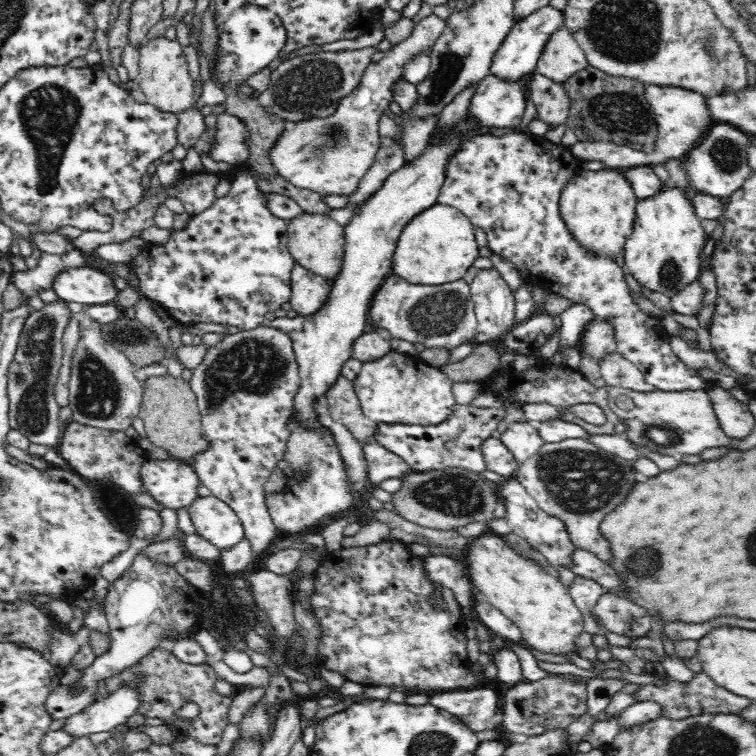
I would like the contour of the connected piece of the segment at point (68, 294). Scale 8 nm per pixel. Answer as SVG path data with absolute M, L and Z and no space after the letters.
M92 266L66 267L59 271L51 285L59 299L87 306L112 302L119 292L114 278Z

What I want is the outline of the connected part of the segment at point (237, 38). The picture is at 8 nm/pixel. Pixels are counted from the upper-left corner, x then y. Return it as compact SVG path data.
M248 6L239 9L228 17L228 21L217 25L218 49L216 55L217 64L211 67L212 78L218 84L230 84L240 88L241 82L250 74L256 74L258 70L269 67L276 60L278 53L287 44L287 28L282 20L273 11L268 11L258 6Z

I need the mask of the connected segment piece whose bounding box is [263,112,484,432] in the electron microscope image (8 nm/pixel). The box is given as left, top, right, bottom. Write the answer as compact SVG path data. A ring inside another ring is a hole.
M470 112L466 113L459 121L456 121L452 128L446 130L446 132L447 126L444 125L444 128L440 130L440 133L442 133L440 136L439 134L434 134L434 142L431 135L428 146L422 150L422 154L418 158L414 158L410 162L404 161L404 164L392 172L392 174L389 174L371 195L368 195L355 206L353 215L343 226L345 234L343 265L340 275L331 281L332 292L328 302L326 302L326 306L322 306L318 313L312 314L310 317L303 317L302 315L293 318L286 316L282 318L276 317L263 323L286 331L292 340L292 350L295 352L299 368L299 383L296 394L293 394L293 411L291 414L293 424L303 426L303 428L317 428L317 430L328 432L327 426L320 423L320 415L318 415L318 410L316 410L316 404L326 400L325 397L328 390L340 378L344 362L351 358L354 341L365 333L364 328L366 328L368 319L369 302L372 300L377 288L392 273L393 250L396 248L403 228L417 214L424 212L428 207L434 206L437 203L437 196L440 194L446 179L448 164L462 150L468 138L470 140L470 136L476 134L474 130L482 129L483 127L480 125L480 119L476 115L470 115Z

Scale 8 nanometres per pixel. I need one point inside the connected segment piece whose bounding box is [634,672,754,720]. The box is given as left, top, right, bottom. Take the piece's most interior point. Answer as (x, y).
(676, 700)

